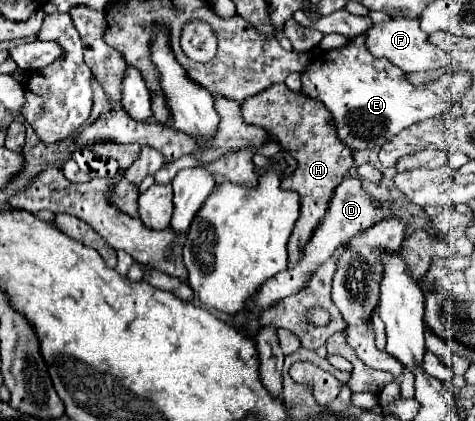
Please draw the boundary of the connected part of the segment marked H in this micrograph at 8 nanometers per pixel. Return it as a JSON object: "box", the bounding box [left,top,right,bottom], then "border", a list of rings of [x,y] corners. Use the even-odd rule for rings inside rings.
{"box":[242,84,354,266],"border":[[[286,84],[270,86],[268,90],[262,90],[260,94],[246,98],[242,102],[242,116],[246,124],[264,128],[272,136],[276,136],[284,150],[288,150],[292,158],[298,162],[298,168],[282,182],[284,188],[296,190],[300,194],[300,218],[292,232],[292,240],[288,242],[288,262],[292,266],[292,262],[296,262],[298,250],[304,246],[304,242],[308,242],[308,234],[312,234],[316,222],[320,222],[320,218],[324,216],[332,190],[354,166],[354,150],[340,142],[334,118],[322,102],[302,92],[292,92]]]}

